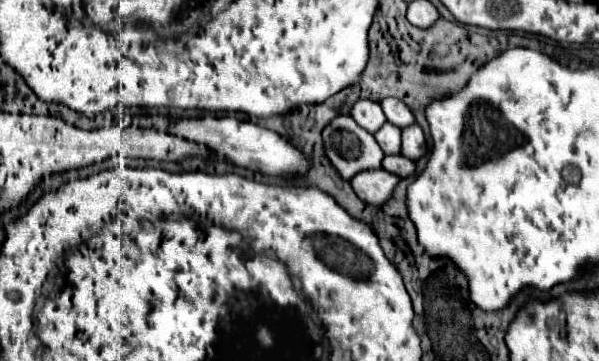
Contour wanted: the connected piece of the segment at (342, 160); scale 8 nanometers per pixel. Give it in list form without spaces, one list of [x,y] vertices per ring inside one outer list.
[[[337,116],[323,130],[325,150],[345,180],[351,180],[363,170],[381,168],[383,150],[373,134],[359,128],[351,116]]]

